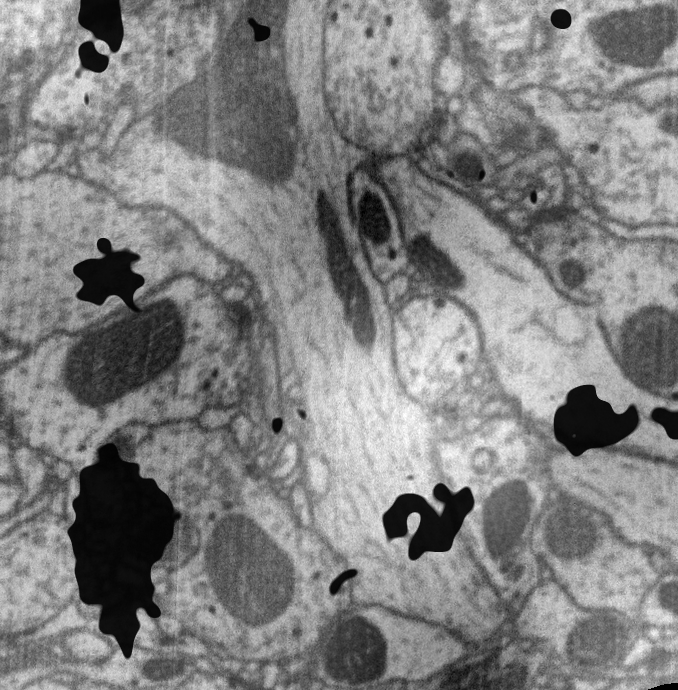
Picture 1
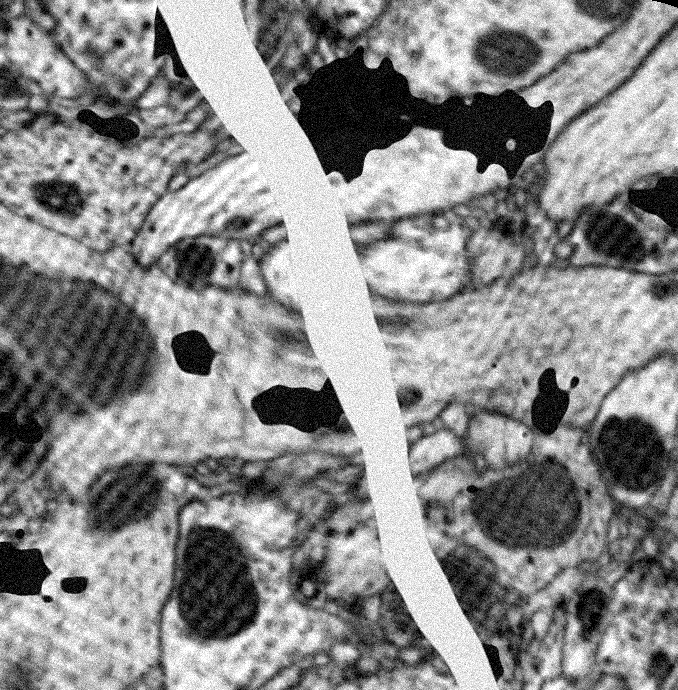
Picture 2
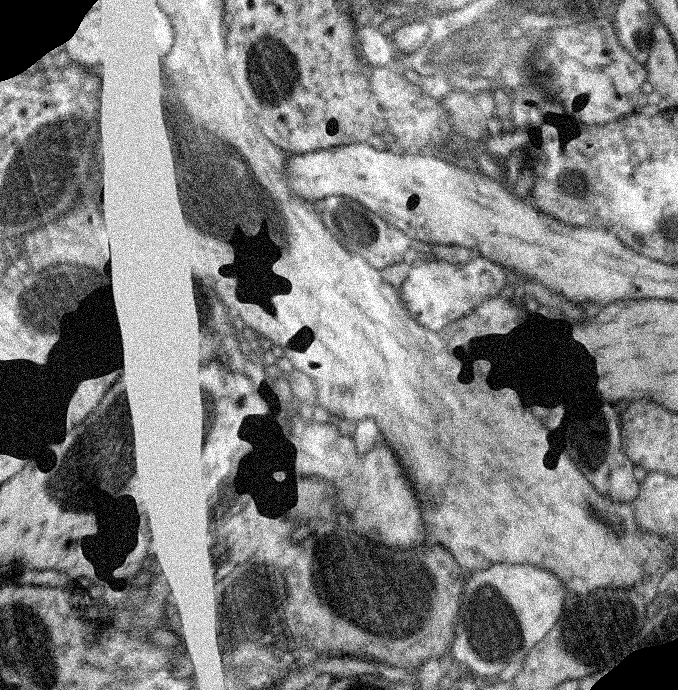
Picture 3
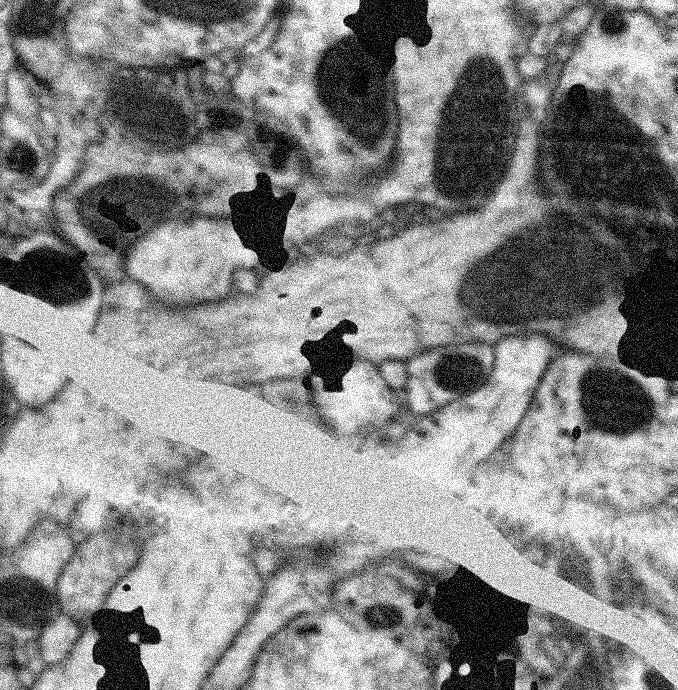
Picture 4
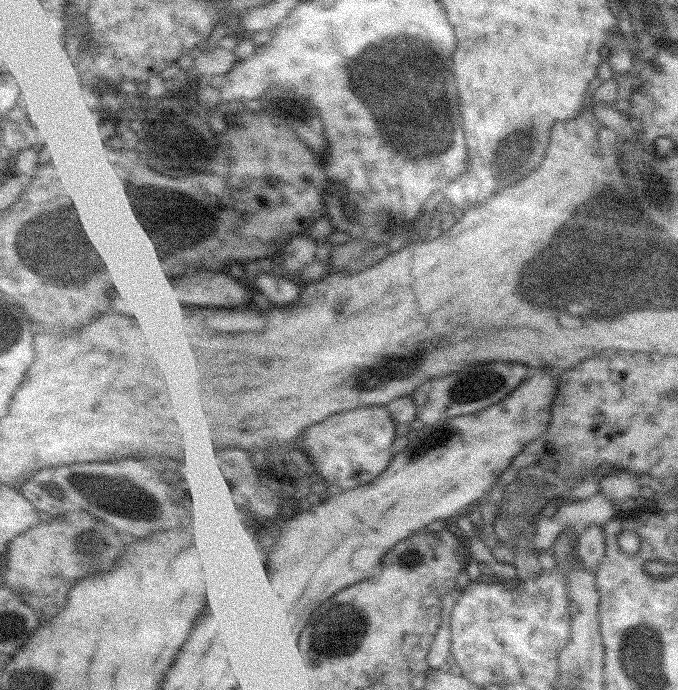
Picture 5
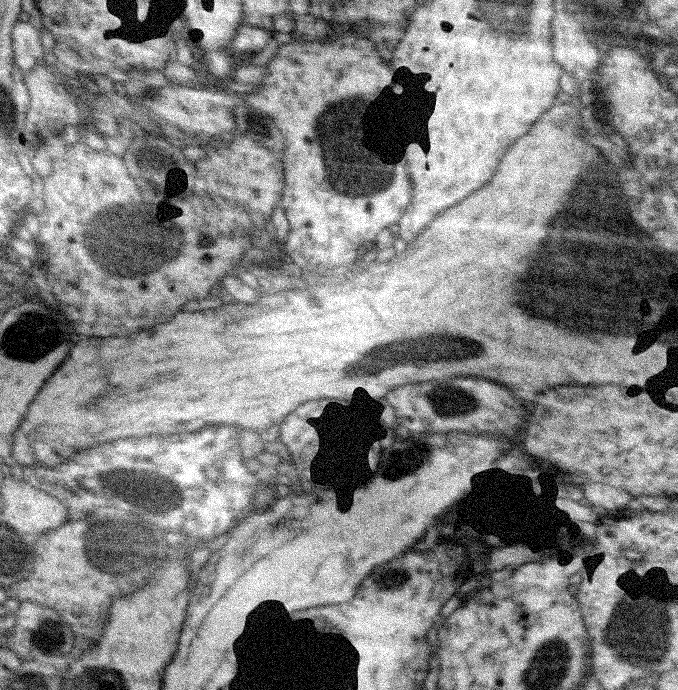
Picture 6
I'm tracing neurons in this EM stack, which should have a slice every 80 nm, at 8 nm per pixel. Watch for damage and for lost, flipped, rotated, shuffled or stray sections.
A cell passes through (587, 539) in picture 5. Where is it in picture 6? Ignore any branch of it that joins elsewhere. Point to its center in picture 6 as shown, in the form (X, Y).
(517, 633)

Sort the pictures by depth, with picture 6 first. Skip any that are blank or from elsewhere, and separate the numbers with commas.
6, 1, 5, 2, 3, 4

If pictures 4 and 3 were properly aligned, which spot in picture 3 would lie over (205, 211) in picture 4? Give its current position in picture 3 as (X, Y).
(323, 512)

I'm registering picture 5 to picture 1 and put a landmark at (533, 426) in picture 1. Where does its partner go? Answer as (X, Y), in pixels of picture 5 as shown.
(270, 529)

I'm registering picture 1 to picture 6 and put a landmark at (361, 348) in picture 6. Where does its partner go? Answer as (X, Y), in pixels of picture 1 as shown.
(342, 311)

